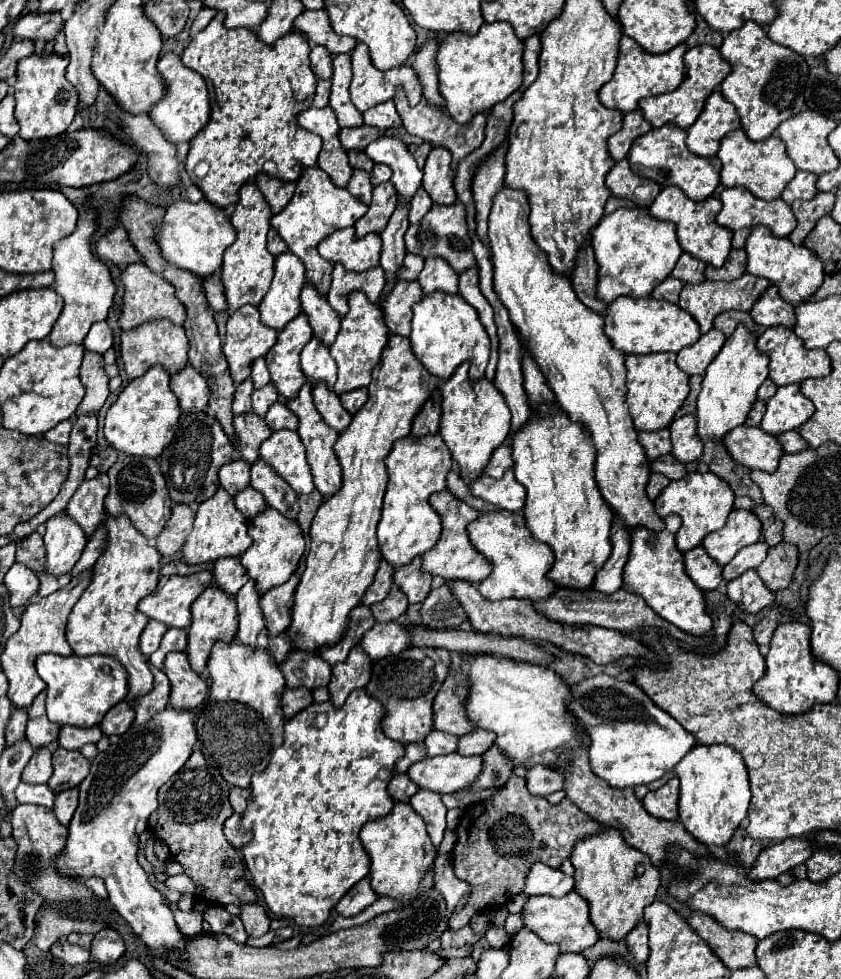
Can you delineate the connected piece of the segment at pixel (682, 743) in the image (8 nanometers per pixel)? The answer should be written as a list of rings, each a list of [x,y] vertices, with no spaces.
[[[606,674],[592,676],[572,686],[572,702],[570,710],[576,714],[580,722],[586,724],[590,734],[590,766],[596,776],[606,780],[616,788],[634,788],[638,784],[650,784],[662,778],[666,772],[674,770],[676,764],[696,746],[696,738],[686,732],[668,712],[658,708],[634,682],[622,682]]]

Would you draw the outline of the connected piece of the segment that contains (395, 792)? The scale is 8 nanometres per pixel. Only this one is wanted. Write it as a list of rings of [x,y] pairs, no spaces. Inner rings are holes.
[[[394,774],[390,784],[388,784],[388,794],[398,802],[408,802],[410,796],[418,790],[420,788],[406,774]]]

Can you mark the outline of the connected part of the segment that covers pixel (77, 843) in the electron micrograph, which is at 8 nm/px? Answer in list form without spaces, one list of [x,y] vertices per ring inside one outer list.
[[[166,706],[162,712],[156,712],[150,722],[142,724],[142,728],[130,728],[126,734],[120,736],[120,742],[114,748],[108,748],[106,752],[100,752],[90,768],[90,774],[80,784],[80,804],[74,812],[74,818],[68,826],[68,844],[54,860],[54,866],[60,874],[76,876],[86,880],[88,876],[100,876],[106,882],[108,890],[108,902],[110,906],[130,924],[134,934],[138,934],[152,950],[166,952],[166,950],[178,950],[182,948],[182,932],[178,930],[172,910],[164,904],[160,892],[150,884],[148,874],[138,864],[138,838],[148,828],[150,814],[158,808],[156,798],[162,784],[166,784],[190,758],[192,748],[198,740],[196,736],[196,714],[192,710],[176,710],[172,706]]]

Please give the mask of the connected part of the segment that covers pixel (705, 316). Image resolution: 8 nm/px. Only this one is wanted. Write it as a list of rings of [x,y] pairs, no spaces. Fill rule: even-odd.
[[[744,274],[742,278],[734,280],[734,282],[710,282],[704,280],[700,284],[686,284],[680,292],[680,302],[678,306],[684,308],[688,314],[694,316],[694,320],[700,326],[700,332],[706,334],[712,328],[712,320],[724,312],[724,310],[742,310],[748,312],[752,308],[752,304],[760,298],[760,294],[770,286],[770,282],[766,278],[758,278],[752,274]]]

